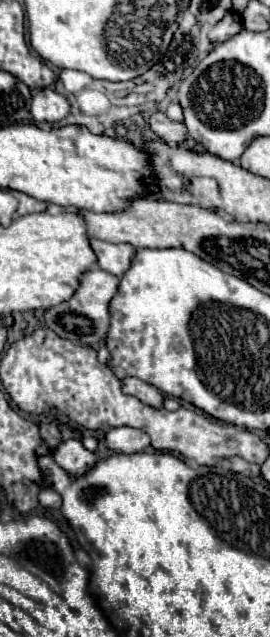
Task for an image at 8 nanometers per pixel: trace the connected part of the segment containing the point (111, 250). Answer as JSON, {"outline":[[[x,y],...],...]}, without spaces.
{"outline":[[[90,239],[90,247],[96,253],[98,267],[104,271],[122,277],[124,271],[130,267],[130,257],[134,255],[134,247],[128,243],[104,243],[100,239]]]}

